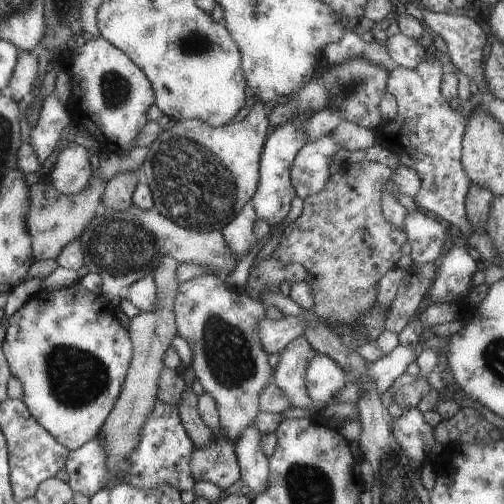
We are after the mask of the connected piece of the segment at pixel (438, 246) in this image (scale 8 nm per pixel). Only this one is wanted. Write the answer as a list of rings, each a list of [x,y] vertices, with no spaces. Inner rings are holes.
[[[416,208],[406,212],[402,222],[406,242],[411,246],[410,257],[415,264],[431,263],[443,251],[443,242],[450,235],[446,225],[435,216]]]

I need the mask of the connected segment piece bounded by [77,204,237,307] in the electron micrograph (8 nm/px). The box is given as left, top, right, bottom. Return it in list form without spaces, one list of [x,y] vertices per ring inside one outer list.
[[[133,204],[127,211],[97,210],[95,216],[85,225],[81,234],[78,234],[77,239],[79,239],[84,252],[82,264],[86,266],[88,272],[96,272],[101,277],[100,293],[114,307],[117,306],[119,290],[150,274],[163,255],[171,255],[178,263],[191,261],[205,265],[212,270],[211,274],[221,278],[232,272],[237,262],[234,259],[234,254],[231,254],[231,251],[227,248],[226,242],[222,240],[220,231],[189,230],[173,224],[168,218],[161,216],[154,209],[142,211]]]

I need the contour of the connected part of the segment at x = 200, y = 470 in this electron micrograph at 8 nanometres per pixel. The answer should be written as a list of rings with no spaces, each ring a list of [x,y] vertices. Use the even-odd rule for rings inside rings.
[[[217,427],[205,446],[194,446],[188,456],[194,480],[213,483],[221,490],[231,486],[240,477],[234,444]]]

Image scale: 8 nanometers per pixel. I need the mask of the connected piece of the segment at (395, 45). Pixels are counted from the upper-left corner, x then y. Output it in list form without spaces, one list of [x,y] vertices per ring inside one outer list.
[[[401,32],[387,37],[384,49],[396,66],[404,69],[415,68],[425,58],[425,48]]]

